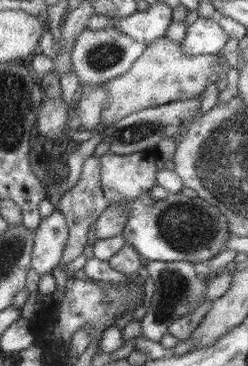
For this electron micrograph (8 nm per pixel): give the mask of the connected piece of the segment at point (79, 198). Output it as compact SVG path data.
M90 155L82 164L79 179L75 185L67 190L61 198L61 203L55 207L63 213L68 228L68 237L61 259L58 263L59 269L65 269L69 262L80 256L85 246L92 242L91 228L95 219L109 206L107 199L101 192L100 180L100 158Z

